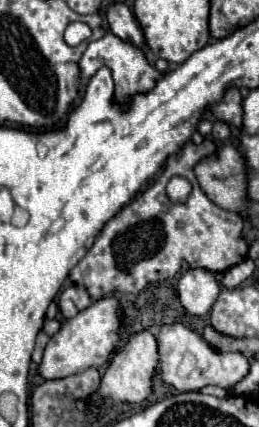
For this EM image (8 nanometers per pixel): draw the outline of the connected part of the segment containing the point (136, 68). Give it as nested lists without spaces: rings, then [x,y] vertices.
[[[106,33],[102,39],[98,41],[90,41],[82,59],[80,59],[80,71],[82,71],[82,81],[90,79],[102,65],[108,65],[112,69],[112,77],[114,77],[114,83],[116,83],[116,101],[118,103],[126,103],[132,95],[136,93],[144,93],[144,91],[150,91],[156,83],[156,79],[163,77],[165,72],[159,72],[148,63],[144,51],[140,47],[134,47],[132,43],[128,41],[122,41],[120,37],[116,37],[114,33]]]

